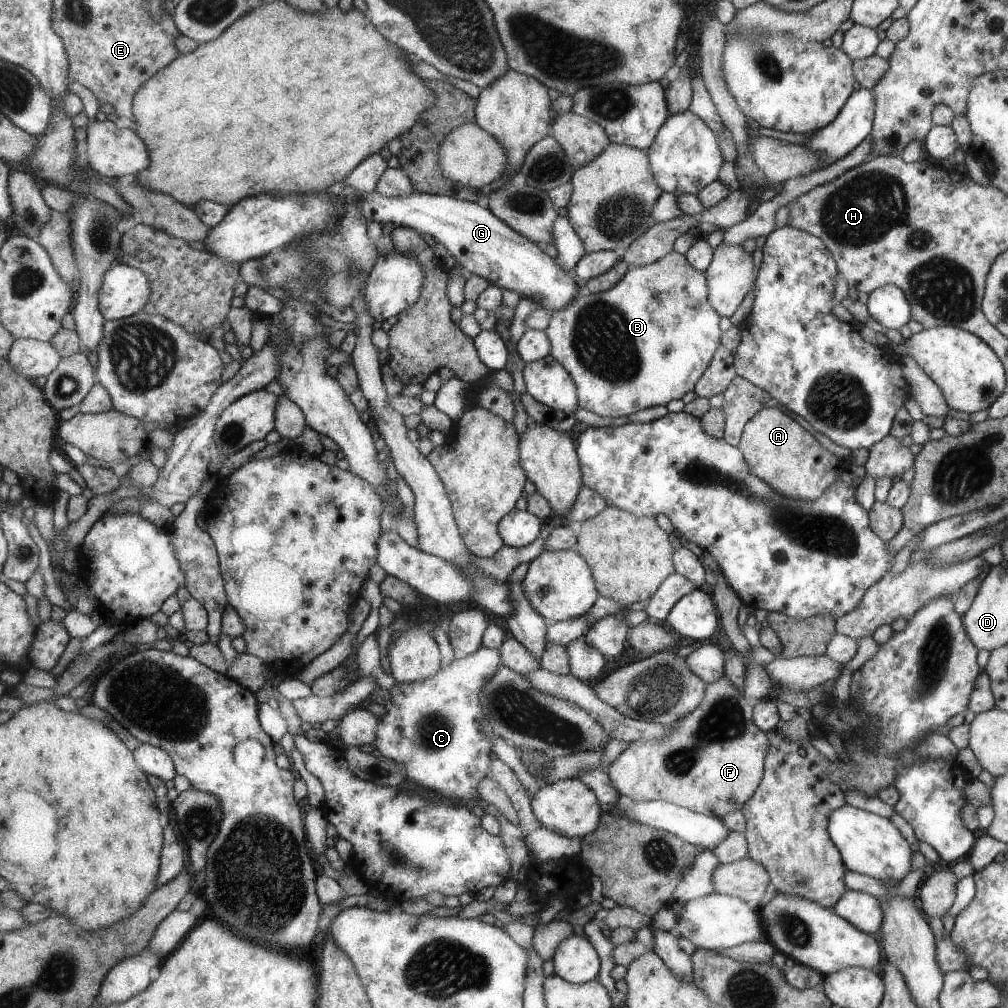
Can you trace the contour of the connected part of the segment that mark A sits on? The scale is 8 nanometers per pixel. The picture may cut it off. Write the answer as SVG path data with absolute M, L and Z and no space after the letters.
M765 407L748 420L736 447L743 453L743 459L748 463L749 472L753 476L765 481L773 490L782 495L804 501L812 501L827 491L839 479L839 470L846 471L852 464L852 461L846 461L846 468L839 468L839 458L835 458L825 448L821 448L819 442L809 432L805 432L791 416L785 414L785 411L775 407Z

